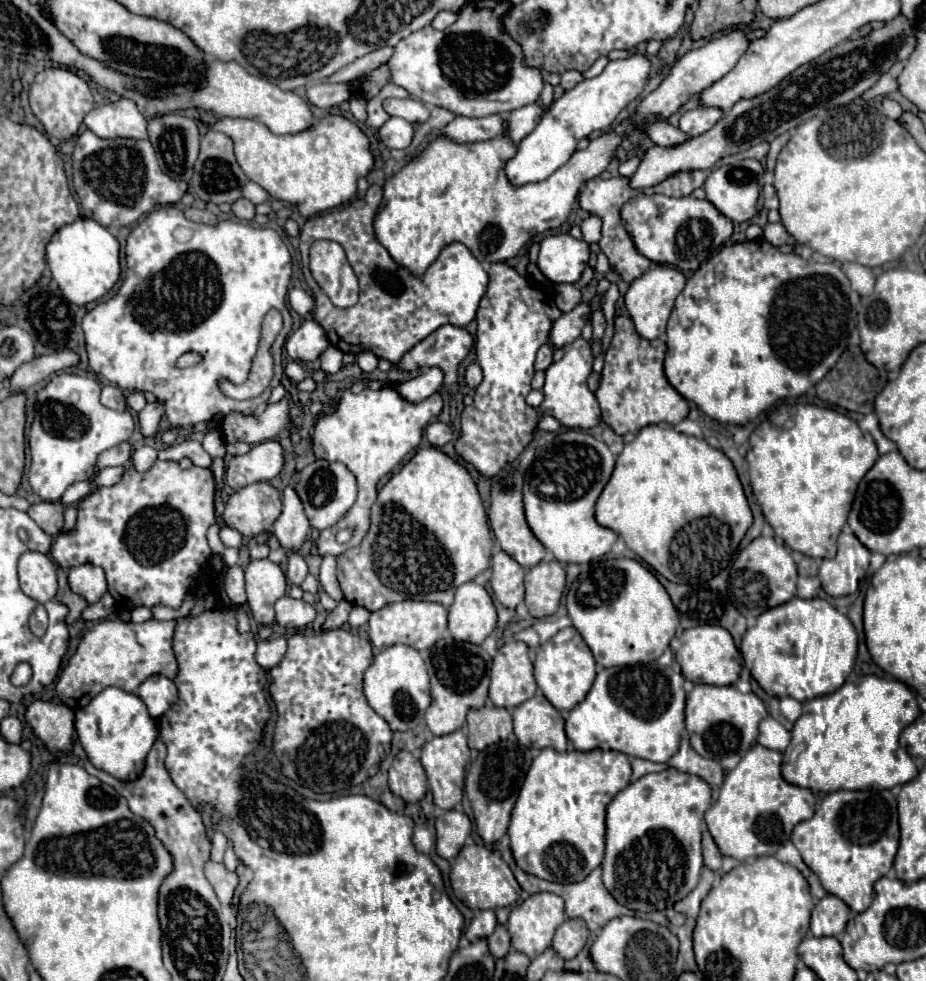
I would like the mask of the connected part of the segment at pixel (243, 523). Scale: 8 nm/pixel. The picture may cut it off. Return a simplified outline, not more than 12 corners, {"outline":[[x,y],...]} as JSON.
{"outline":[[269,482],[237,490],[223,510],[227,526],[249,538],[279,514]]}

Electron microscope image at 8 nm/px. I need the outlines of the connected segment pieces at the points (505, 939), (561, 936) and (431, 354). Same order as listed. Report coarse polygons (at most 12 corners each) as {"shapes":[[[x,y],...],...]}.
{"shapes":[[[497,924],[495,932],[487,938],[489,952],[503,958],[509,948],[509,932]],[[567,918],[555,932],[553,948],[569,960],[589,938],[583,920]],[[445,324],[403,354],[399,364],[379,360],[379,370],[437,366],[445,384],[473,348],[465,328]]]}

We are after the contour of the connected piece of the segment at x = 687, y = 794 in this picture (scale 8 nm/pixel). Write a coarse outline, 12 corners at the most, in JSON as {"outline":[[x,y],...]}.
{"outline":[[667,768],[607,806],[603,884],[667,910],[699,882],[711,788]]}

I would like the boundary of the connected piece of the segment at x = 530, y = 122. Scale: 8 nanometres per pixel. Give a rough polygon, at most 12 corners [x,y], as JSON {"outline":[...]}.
{"outline":[[537,102],[513,110],[505,136],[519,144],[537,126]]}

